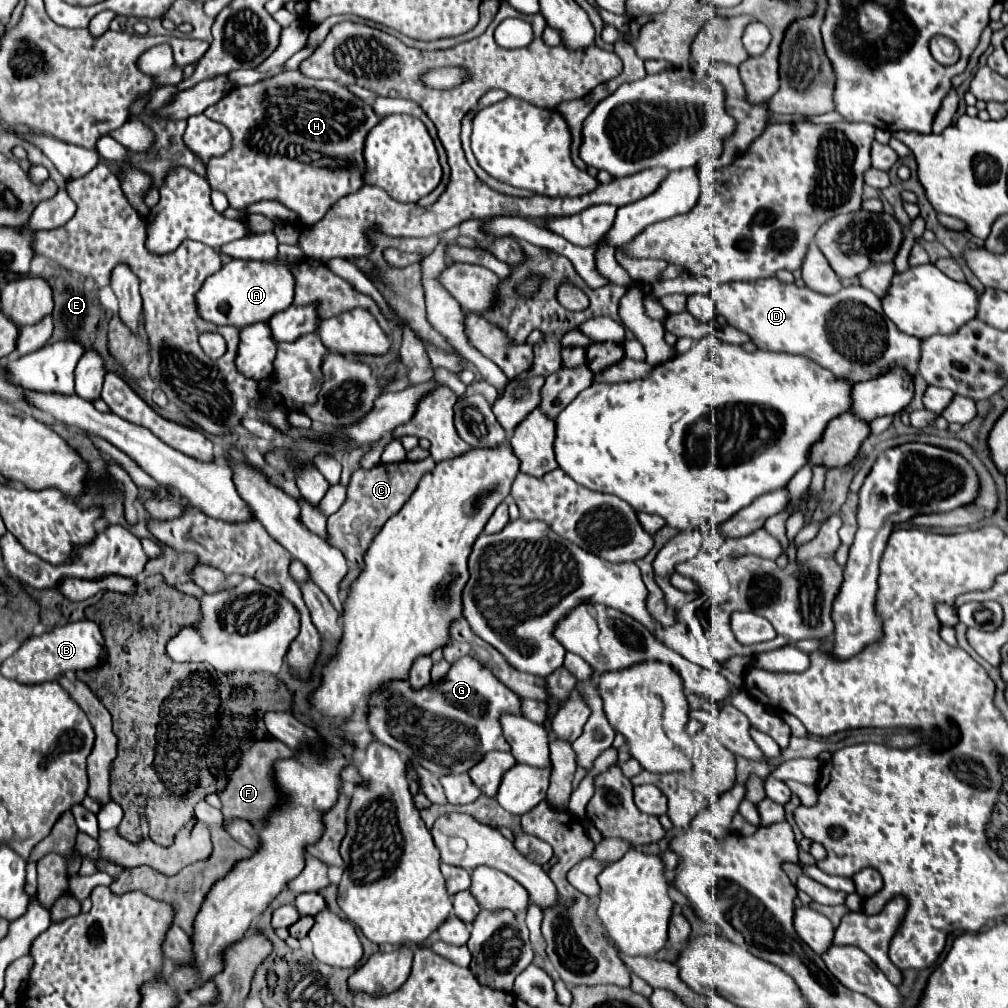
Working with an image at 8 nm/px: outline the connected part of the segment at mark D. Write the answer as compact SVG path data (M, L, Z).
M777 277L757 279L757 281L731 281L717 283L711 289L711 299L719 315L727 317L727 323L745 331L757 349L763 351L783 351L783 353L801 353L825 369L831 369L837 377L851 381L867 381L891 367L905 367L915 373L919 363L919 347L921 341L917 337L909 337L901 333L883 313L881 301L873 291L865 287L851 285L843 287L839 293L821 295L811 291L809 287L797 287L795 283L783 283Z

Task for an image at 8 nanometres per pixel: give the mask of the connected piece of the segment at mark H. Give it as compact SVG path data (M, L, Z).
M299 69L281 71L253 85L233 87L225 99L219 99L219 103L207 107L205 115L227 125L233 133L233 149L227 155L215 157L207 163L207 181L211 189L225 193L229 207L233 209L247 209L255 201L279 197L283 205L299 215L299 223L305 227L315 225L341 197L357 193L363 187L363 139L381 119L369 103L355 97L345 85L331 79L305 77Z

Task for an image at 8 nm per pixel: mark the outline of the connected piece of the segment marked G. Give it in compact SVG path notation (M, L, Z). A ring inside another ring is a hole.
M463 657L451 665L441 681L431 681L427 687L421 687L421 691L411 689L407 679L383 683L381 689L369 697L367 723L377 741L393 747L399 755L433 775L443 777L449 773L467 773L489 751L509 751L499 723L505 713L523 715L519 695L505 687L477 659Z

